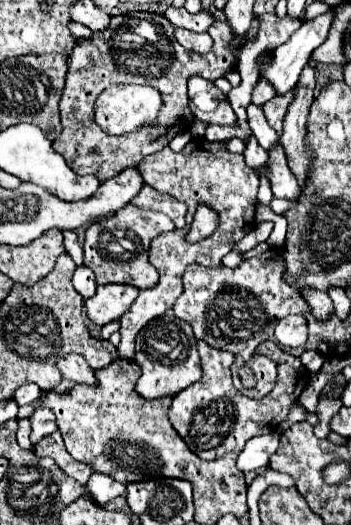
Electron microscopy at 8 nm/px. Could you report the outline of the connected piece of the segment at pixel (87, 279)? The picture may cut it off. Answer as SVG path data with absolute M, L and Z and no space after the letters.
M78 266L72 277L72 284L85 300L90 298L94 294L94 290L96 290L94 272L90 268L86 268L86 266Z

